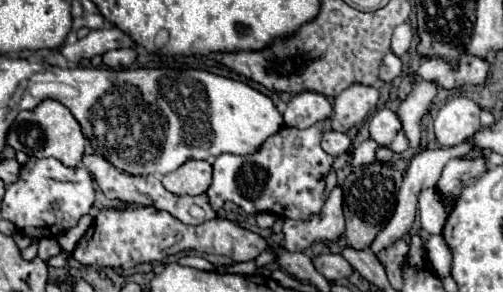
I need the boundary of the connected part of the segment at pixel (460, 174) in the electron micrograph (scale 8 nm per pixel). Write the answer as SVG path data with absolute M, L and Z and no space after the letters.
M453 158L443 170L437 188L441 194L453 194L457 198L459 188L463 188L463 184L471 184L471 180L477 180L485 170L487 170L487 164L481 158L475 158L475 160Z

